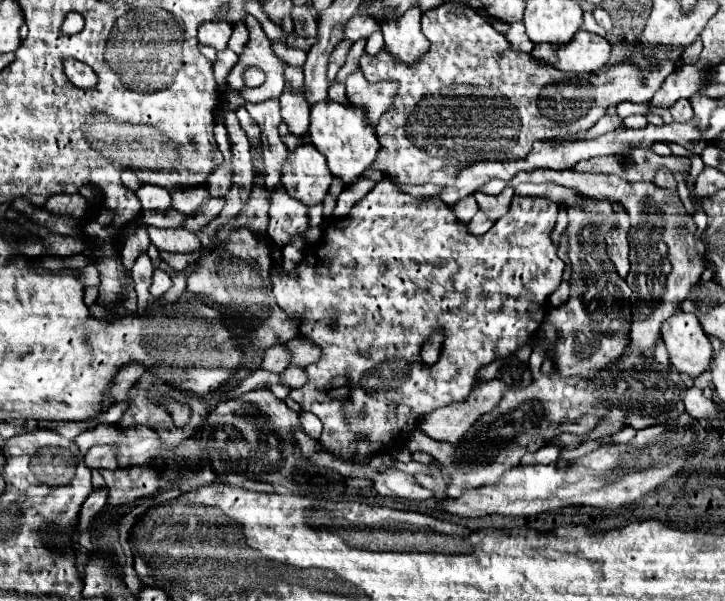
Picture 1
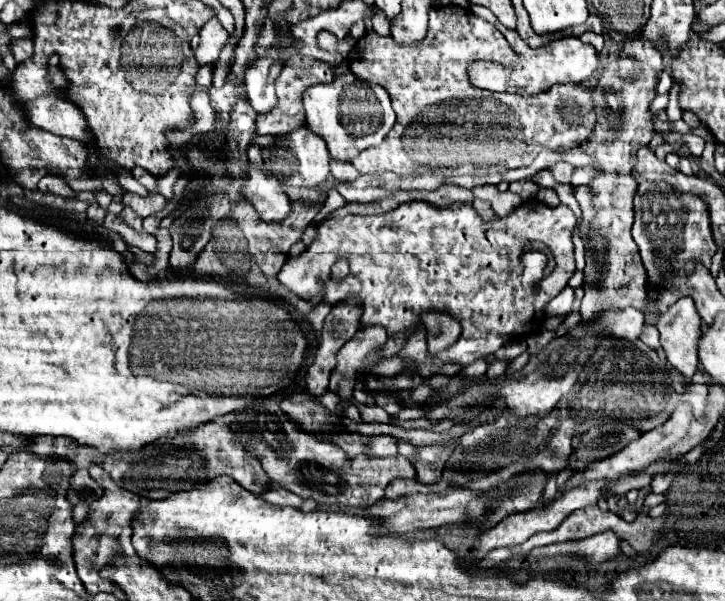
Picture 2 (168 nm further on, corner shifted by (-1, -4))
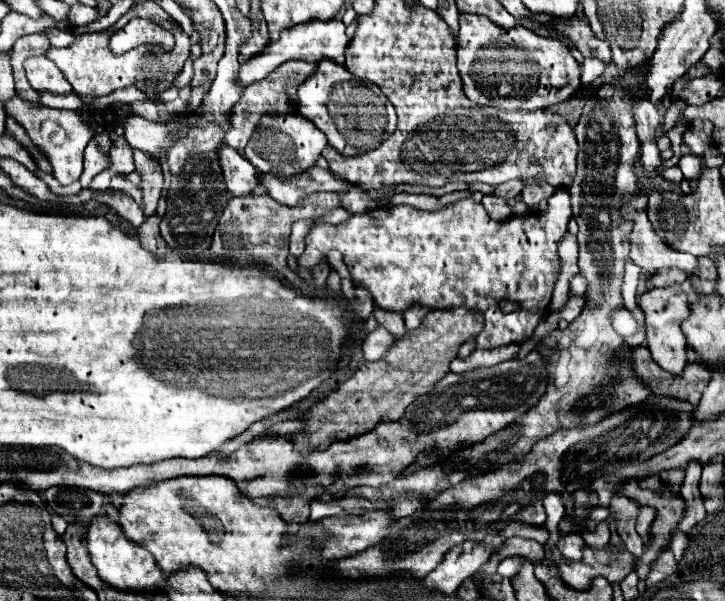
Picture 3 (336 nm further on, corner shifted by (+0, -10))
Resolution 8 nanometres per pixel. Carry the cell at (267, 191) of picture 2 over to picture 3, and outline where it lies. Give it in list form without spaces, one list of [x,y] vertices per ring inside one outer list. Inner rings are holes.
[[[222,144],[218,158],[222,176],[232,196],[248,196],[250,190],[258,186],[258,170],[244,156],[240,156],[238,150]]]

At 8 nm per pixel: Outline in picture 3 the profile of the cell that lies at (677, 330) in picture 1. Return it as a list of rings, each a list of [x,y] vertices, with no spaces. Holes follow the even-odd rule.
[[[678,284],[666,288],[654,288],[638,296],[638,308],[646,316],[646,344],[652,354],[652,360],[672,374],[682,374],[686,366],[686,336],[680,330],[684,318],[688,318],[688,298],[680,292]]]

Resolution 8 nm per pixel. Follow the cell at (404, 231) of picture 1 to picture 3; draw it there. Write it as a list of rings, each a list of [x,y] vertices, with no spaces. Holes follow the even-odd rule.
[[[558,188],[548,198],[546,212],[530,212],[526,216],[510,216],[508,220],[492,220],[482,202],[462,198],[448,204],[442,210],[426,212],[412,206],[376,208],[364,214],[350,216],[344,224],[332,226],[318,222],[306,238],[306,250],[298,258],[300,268],[310,270],[326,258],[326,250],[336,248],[342,252],[344,262],[358,284],[362,284],[372,296],[376,306],[392,312],[406,312],[410,306],[428,306],[432,310],[444,310],[452,306],[466,306],[484,314],[484,330],[476,336],[476,348],[498,348],[506,344],[526,342],[544,312],[548,310],[554,284],[560,274],[558,242],[568,230],[572,218],[570,196],[566,188]],[[508,300],[520,308],[514,312],[502,312],[500,302]]]

